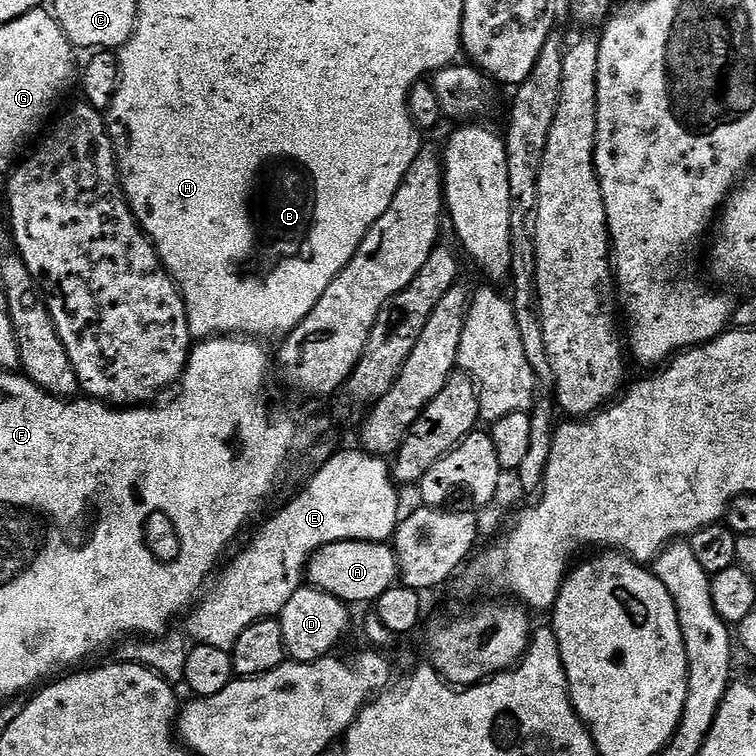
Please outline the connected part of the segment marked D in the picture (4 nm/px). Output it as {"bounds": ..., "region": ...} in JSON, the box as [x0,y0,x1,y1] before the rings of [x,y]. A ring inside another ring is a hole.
{"bounds":[278,586,349,664],"region":[[[311,586],[299,588],[278,615],[287,659],[297,664],[305,664],[335,653],[340,639],[348,632],[348,612],[349,605],[334,594]]]}

